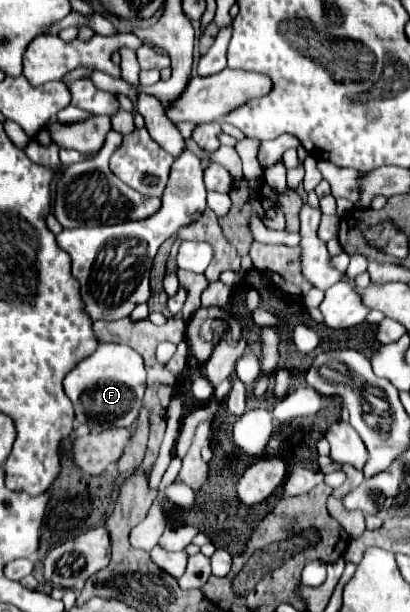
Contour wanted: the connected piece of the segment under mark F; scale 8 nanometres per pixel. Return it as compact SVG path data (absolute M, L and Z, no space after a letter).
M99 344L95 354L81 360L63 384L75 408L75 422L89 426L93 432L135 426L139 410L143 408L145 376L145 364L139 352L127 344Z

